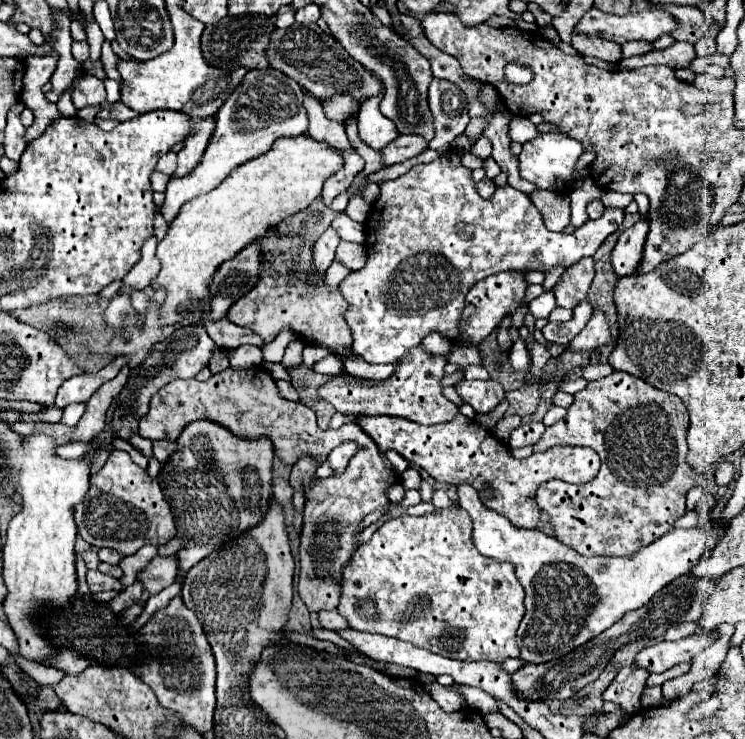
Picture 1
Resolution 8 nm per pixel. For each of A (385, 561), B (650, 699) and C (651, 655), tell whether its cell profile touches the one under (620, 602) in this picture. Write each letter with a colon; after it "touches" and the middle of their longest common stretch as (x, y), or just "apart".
A: touches (500, 561)
B: apart
C: apart

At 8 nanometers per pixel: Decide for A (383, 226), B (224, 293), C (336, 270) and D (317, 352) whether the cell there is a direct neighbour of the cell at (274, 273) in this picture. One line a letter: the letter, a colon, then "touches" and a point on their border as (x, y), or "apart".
A: touches (346, 320)
B: touches (255, 283)
C: touches (327, 288)
D: touches (319, 345)

